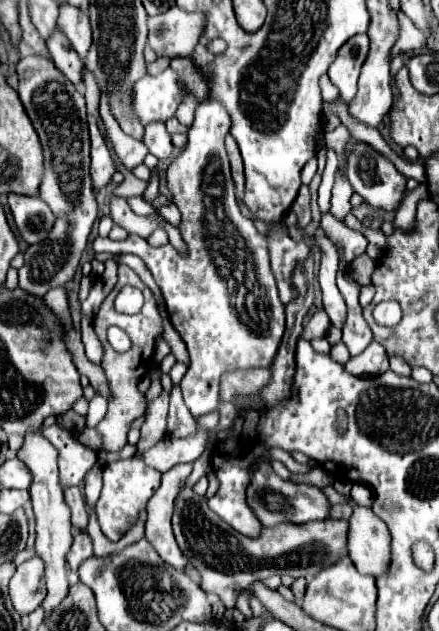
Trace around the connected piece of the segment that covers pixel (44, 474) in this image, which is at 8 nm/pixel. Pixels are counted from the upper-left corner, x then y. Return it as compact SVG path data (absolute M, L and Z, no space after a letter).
M42 430L38 432L26 432L24 444L18 450L18 458L28 466L32 474L32 484L30 484L30 498L36 514L36 552L44 560L46 566L46 588L48 594L42 602L46 608L46 614L56 608L62 598L68 592L68 578L66 578L66 552L70 550L72 544L72 524L70 524L70 510L64 502L62 486L58 480L58 464L56 464L56 450L54 446L42 436Z

